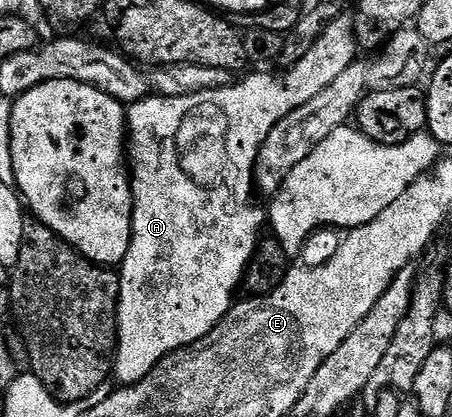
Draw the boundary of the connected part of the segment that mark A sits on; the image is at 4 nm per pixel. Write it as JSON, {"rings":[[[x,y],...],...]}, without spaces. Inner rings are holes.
{"rings":[[[341,16],[334,19],[325,31],[322,32],[313,48],[294,68],[283,72],[271,72],[272,74],[252,74],[249,78],[233,81],[232,85],[226,88],[216,88],[210,92],[198,92],[194,96],[182,96],[181,98],[161,98],[159,96],[149,96],[140,102],[133,102],[126,110],[126,158],[130,163],[130,181],[132,184],[132,239],[130,248],[126,252],[124,261],[118,267],[120,276],[120,303],[116,305],[116,360],[114,363],[114,378],[117,383],[124,386],[132,386],[136,382],[141,382],[154,367],[167,354],[172,354],[175,350],[181,350],[183,346],[194,344],[202,340],[209,332],[221,322],[228,311],[234,305],[237,297],[236,289],[241,289],[244,273],[252,260],[252,255],[256,253],[256,247],[261,241],[262,233],[260,229],[265,229],[266,214],[256,207],[256,202],[252,199],[254,195],[253,174],[255,172],[255,162],[258,160],[259,149],[266,142],[270,130],[284,116],[289,116],[296,108],[300,108],[308,101],[329,87],[331,83],[352,62],[357,61],[358,47],[356,45],[356,31],[351,17]]]}

